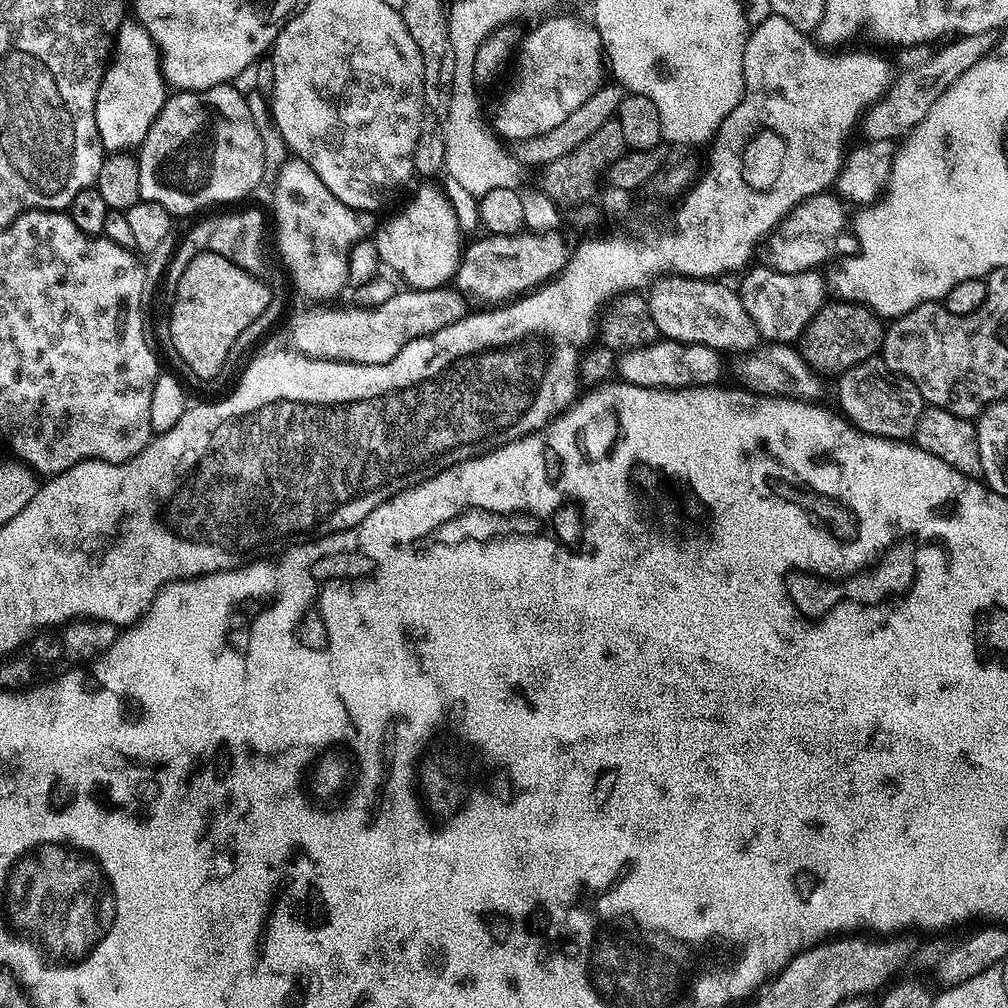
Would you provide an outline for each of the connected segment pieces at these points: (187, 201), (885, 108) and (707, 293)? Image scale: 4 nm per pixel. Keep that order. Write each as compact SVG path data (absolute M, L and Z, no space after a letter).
M232 84L210 86L210 90L197 92L180 90L169 95L139 146L138 159L141 200L161 204L173 218L188 216L211 204L235 205L232 204L235 200L250 195L266 176L262 134L258 134L258 126L254 126L254 118L250 118L247 95Z
M995 31L957 35L945 43L948 44L945 48L938 49L929 60L922 61L917 68L912 68L901 76L899 73L883 98L868 109L862 122L865 137L868 140L899 141L907 136L916 129L918 122L922 122L922 118L926 118L926 114L930 114L930 106L934 106L934 102L938 102L938 98L942 98L942 94L950 86L954 86L954 82L958 82L958 78L962 78L980 59L988 55L997 43L998 36Z
M664 276L651 285L646 299L654 326L658 326L660 336L665 340L710 346L721 354L747 354L761 347L760 331L754 324L754 318L746 312L746 306L742 306L739 291L735 287L727 288L719 279Z

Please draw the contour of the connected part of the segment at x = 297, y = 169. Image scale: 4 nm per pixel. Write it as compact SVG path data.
M290 158L284 163L279 173L280 182L276 186L276 193L272 196L272 212L276 215L276 248L292 275L292 284L308 299L308 302L326 302L330 296L336 296L346 288L348 278L349 249L361 239L360 220L358 212L348 208L330 192L310 170L305 160Z

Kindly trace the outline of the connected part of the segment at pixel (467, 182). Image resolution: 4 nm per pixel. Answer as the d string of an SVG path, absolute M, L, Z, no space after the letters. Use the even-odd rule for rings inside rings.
M479 91L475 92L450 92L450 103L447 107L447 114L444 115L444 126L443 126L443 137L446 138L445 141L445 153L446 158L444 159L445 173L447 177L451 180L461 183L466 190L470 188L489 188L493 190L495 188L510 188L518 190L521 185L522 174L524 174L524 168L521 164L519 157L512 151L512 153L506 148L508 147L496 134L492 131L491 127L487 124L487 121L482 118L482 110L480 108L480 94Z

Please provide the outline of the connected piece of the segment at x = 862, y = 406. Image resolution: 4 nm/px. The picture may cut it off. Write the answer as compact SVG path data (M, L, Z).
M879 355L850 366L850 370L839 373L837 380L840 380L836 384L839 411L855 428L887 440L907 441L915 437L920 416L926 407L922 394L918 394L918 386L914 386L910 378L890 370Z

